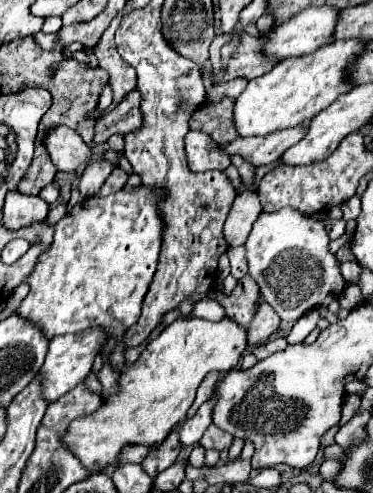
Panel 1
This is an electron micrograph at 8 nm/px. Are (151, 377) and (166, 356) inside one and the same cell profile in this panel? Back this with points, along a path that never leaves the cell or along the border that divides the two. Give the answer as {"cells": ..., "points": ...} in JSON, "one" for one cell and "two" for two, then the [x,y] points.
{"cells":"one","points":[[162,369]]}

